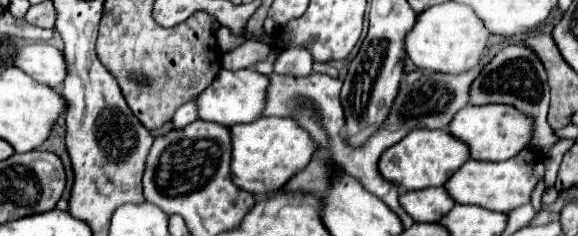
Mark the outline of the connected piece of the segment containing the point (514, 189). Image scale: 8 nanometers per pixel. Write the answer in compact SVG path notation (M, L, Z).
M524 150L516 158L504 162L468 160L464 166L460 166L460 170L456 170L456 174L452 174L452 178L448 178L444 190L448 190L448 196L452 196L456 204L482 206L494 212L510 212L530 202L530 192L540 178L544 178L542 158Z

